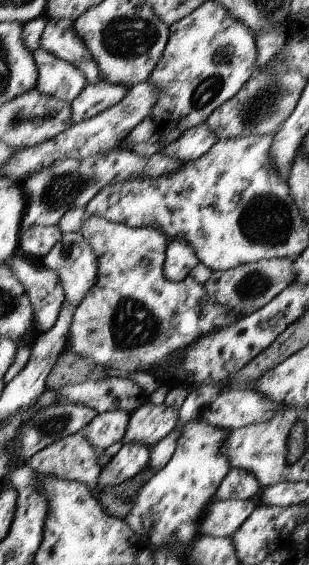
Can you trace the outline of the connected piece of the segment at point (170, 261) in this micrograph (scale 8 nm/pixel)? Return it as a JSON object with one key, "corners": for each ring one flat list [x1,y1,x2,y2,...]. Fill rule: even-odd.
{"corners":[[184,240,169,242,163,265,164,275,179,282,189,276,190,270,199,262,194,250]]}

